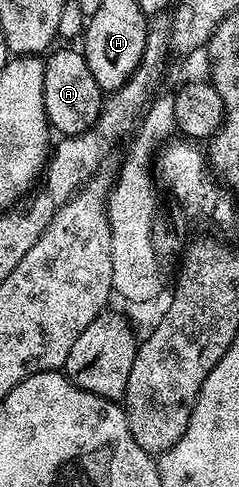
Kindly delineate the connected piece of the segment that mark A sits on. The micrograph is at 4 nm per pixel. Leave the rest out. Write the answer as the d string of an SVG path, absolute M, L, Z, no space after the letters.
M58 49L49 52L44 61L44 110L55 132L57 129L64 137L77 137L100 120L102 91L98 83L94 83L94 75L90 75L83 52Z

